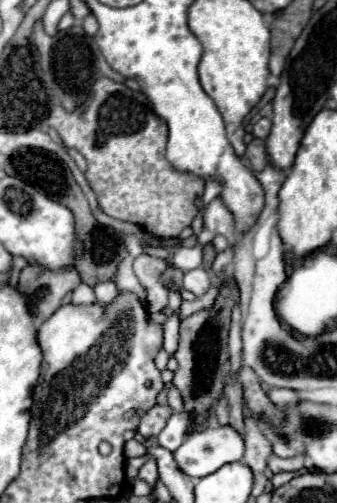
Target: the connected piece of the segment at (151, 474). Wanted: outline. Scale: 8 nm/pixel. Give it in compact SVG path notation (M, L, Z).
M150 458L150 460L140 468L138 478L146 480L150 486L154 486L154 482L156 482L156 478L158 478L158 464L156 464L154 458Z

